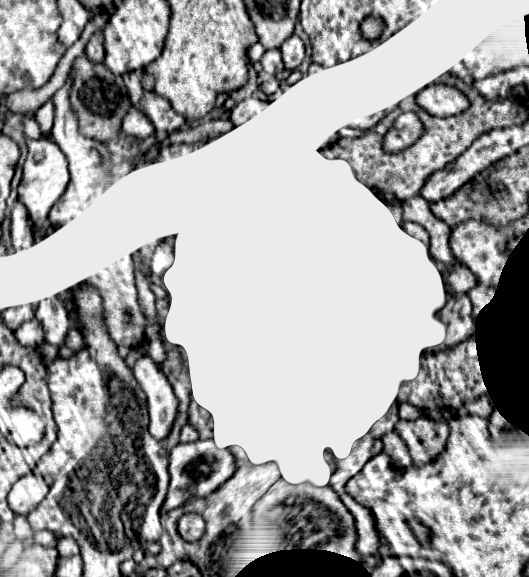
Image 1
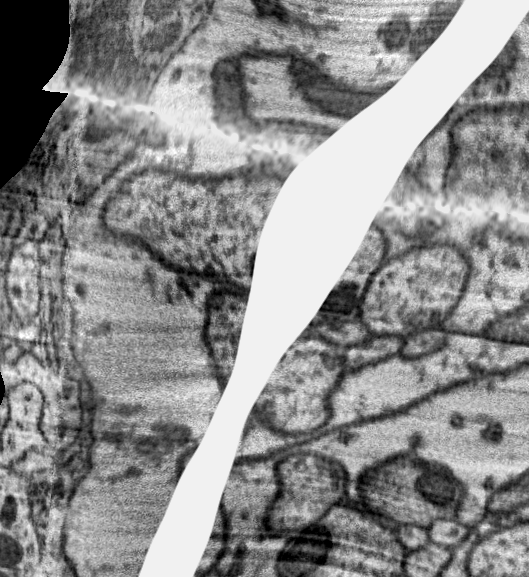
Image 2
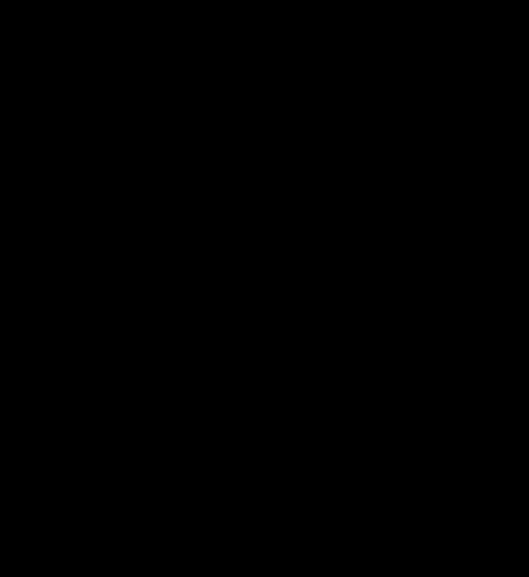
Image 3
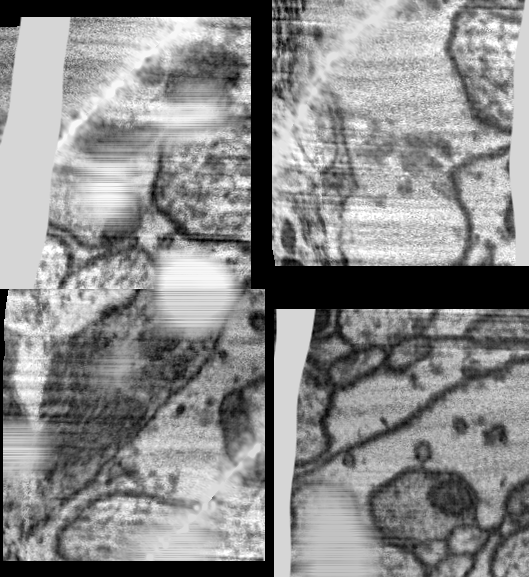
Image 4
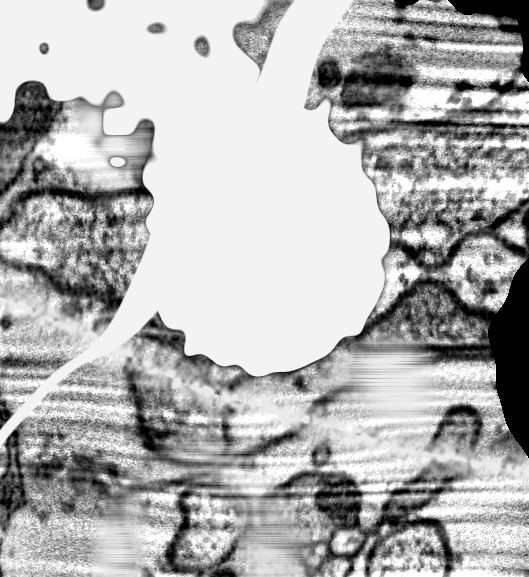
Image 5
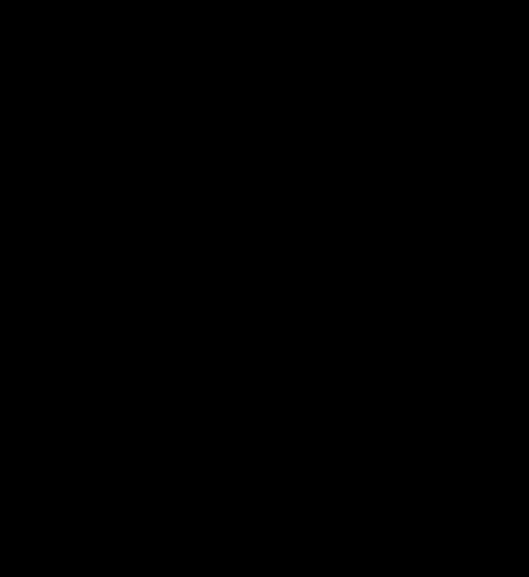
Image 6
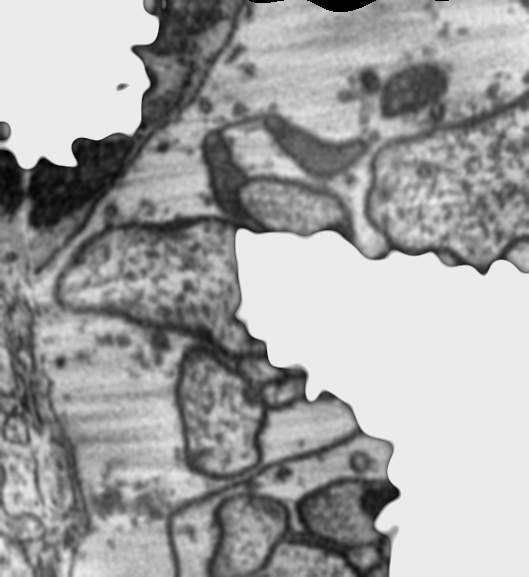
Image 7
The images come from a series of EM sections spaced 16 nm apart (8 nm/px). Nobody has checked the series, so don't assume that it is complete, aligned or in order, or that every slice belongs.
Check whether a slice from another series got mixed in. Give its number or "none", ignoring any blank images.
1

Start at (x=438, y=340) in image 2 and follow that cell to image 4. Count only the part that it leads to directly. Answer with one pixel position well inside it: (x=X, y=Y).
(x=403, y=354)

